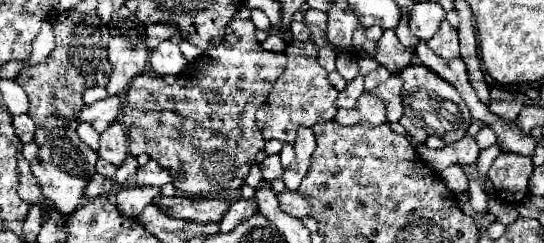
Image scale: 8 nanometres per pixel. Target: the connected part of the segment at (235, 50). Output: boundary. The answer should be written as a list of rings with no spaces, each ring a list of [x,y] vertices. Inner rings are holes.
[[[235,19],[227,25],[227,41],[205,51],[197,61],[187,65],[173,85],[167,85],[163,77],[157,75],[137,75],[137,79],[127,87],[121,109],[121,121],[129,133],[131,155],[137,157],[139,153],[147,153],[161,167],[171,169],[173,185],[177,189],[191,195],[209,197],[223,189],[241,189],[249,165],[265,145],[261,131],[255,127],[255,111],[265,103],[273,83],[285,71],[285,65],[287,57],[283,53],[271,53],[259,45],[251,19]],[[169,153],[177,153],[173,165],[169,163]]]

